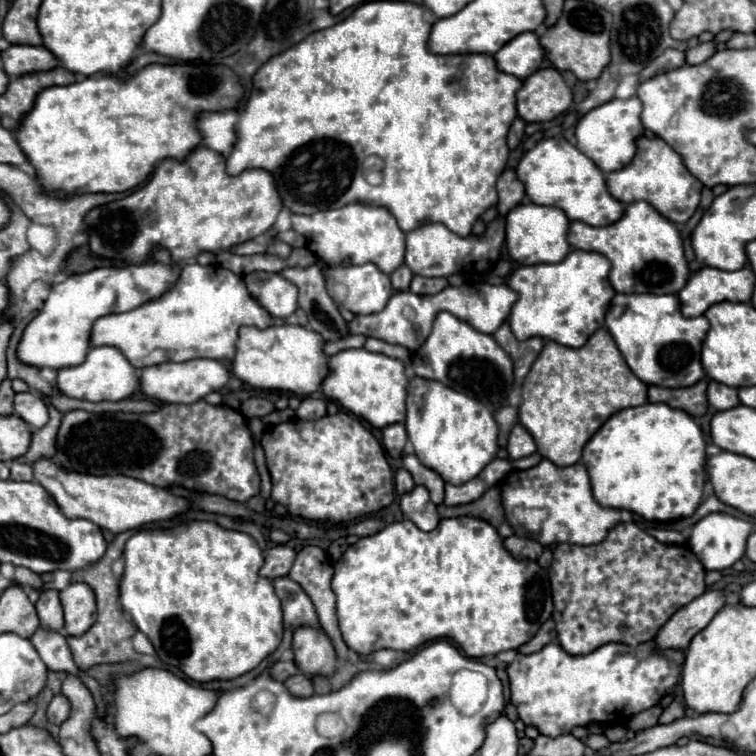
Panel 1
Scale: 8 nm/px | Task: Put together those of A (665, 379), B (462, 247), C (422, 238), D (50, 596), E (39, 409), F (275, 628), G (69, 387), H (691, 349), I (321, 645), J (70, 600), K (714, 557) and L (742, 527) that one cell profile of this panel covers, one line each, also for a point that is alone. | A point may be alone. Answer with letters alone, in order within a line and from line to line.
A H
B C
D
E
F
G
I
J
K L

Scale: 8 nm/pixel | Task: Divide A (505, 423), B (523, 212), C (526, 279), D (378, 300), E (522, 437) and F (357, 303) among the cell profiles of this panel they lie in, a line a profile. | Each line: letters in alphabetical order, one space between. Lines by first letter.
A
B
C
D F
E

